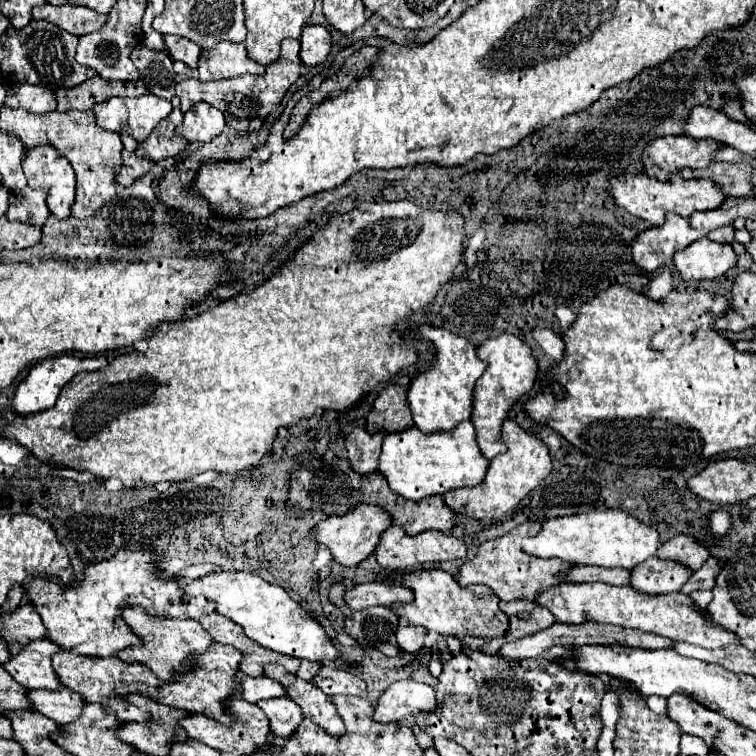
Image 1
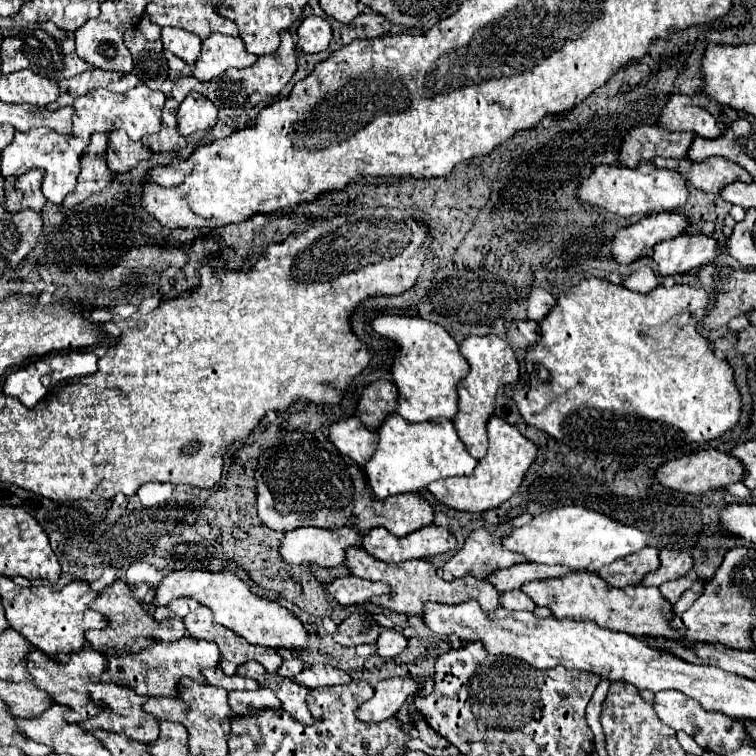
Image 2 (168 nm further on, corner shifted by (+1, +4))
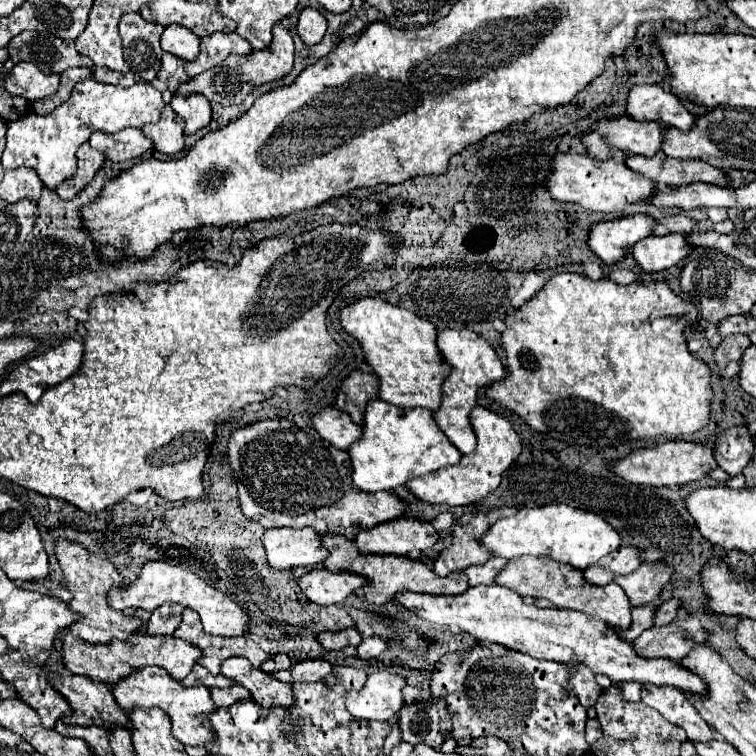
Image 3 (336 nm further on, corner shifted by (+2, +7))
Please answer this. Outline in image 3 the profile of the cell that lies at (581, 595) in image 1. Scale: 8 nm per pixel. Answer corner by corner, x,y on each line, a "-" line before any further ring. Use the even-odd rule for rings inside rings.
522,555
518,559
510,559
504,567
504,571
498,573
496,579
498,585
504,585
512,591
516,591
520,597
544,597
550,603
554,603
558,609
574,609
582,611
586,615
600,617
602,621
614,625
614,627
630,627
630,601
626,599
626,593
616,583
608,583
604,587
592,585
584,579
582,571
576,567
570,567
568,563
560,563
556,559
534,559
530,555

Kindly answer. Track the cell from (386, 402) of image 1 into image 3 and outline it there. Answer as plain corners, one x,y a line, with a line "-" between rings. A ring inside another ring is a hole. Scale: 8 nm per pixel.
352,371
342,383
334,397
334,405
346,411
354,423
362,425
366,403
378,397
378,377
374,373

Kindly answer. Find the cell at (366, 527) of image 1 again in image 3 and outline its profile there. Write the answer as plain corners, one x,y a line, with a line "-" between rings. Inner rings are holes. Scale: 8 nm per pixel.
310,527
266,529
262,535
262,545
272,569
312,567
320,565
328,557
328,551
320,545
320,535

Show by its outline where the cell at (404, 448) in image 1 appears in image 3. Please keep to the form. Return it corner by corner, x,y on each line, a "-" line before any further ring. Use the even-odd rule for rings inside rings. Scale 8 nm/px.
382,399
366,405
362,437
348,447
352,461
352,483
368,493
392,491
406,481
446,465
456,465
462,453
438,429
428,409
400,409

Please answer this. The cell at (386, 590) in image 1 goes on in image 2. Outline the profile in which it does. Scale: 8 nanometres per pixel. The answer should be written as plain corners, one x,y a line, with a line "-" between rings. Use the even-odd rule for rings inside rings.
355,576
335,578
335,580
331,580
327,590
343,606
355,606
355,604
361,606
369,598
385,594
385,586
381,582
367,582
367,580
355,578

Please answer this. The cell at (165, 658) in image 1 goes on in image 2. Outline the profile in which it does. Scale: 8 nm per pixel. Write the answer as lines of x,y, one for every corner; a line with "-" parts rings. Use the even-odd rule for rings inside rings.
117,580
115,584
107,586
99,594
99,598
91,602
91,608
109,618
107,628
87,632
87,640
97,652
105,652
105,650
143,650
143,646
149,646
151,642
179,640
187,634
187,628
183,626
181,618
173,618
173,620
167,620
167,622
157,622
151,614
147,614
143,610
143,606
133,598
133,592
129,590
129,586
123,580

